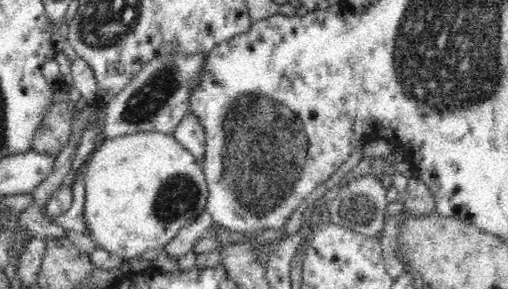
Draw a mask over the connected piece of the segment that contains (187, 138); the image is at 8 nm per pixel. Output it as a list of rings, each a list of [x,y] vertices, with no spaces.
[[[185,115],[172,135],[195,157],[199,167],[204,169],[205,131],[200,122],[192,115]]]

